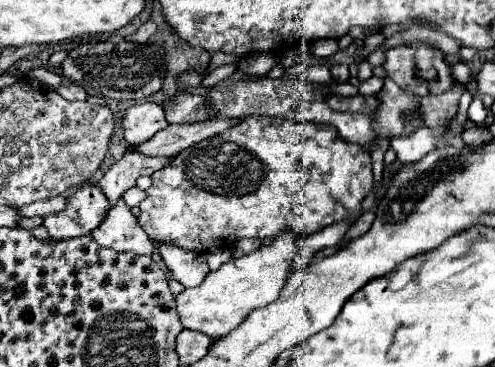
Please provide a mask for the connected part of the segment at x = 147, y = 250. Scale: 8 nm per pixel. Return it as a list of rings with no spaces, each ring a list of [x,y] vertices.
[[[123,198],[109,210],[103,224],[95,228],[91,236],[99,246],[113,248],[115,252],[135,252],[135,254],[151,256],[155,250],[153,240],[147,238],[143,228],[139,228],[137,218],[131,214]]]

